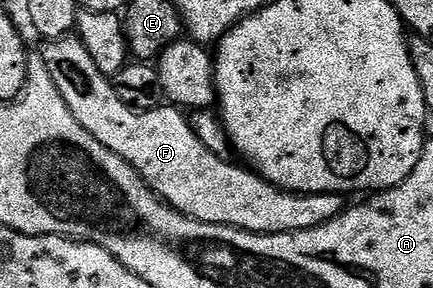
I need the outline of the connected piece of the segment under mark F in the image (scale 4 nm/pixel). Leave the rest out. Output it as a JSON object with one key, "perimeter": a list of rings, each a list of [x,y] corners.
{"perimeter":[[[78,35],[59,37],[56,41],[47,41],[44,46],[41,56],[45,59],[45,67],[49,67],[49,75],[53,75],[53,83],[57,83],[57,91],[61,91],[65,107],[73,111],[73,119],[77,119],[77,123],[81,123],[81,127],[85,127],[85,131],[97,139],[97,143],[133,166],[139,172],[139,178],[155,192],[155,196],[178,213],[184,213],[194,221],[228,225],[247,233],[292,233],[321,227],[343,212],[345,197],[342,193],[290,193],[288,189],[270,185],[250,168],[238,169],[230,165],[195,134],[194,127],[183,118],[186,117],[184,110],[170,103],[161,104],[155,109],[134,109],[117,99],[112,78],[97,71],[97,63],[93,63],[89,51],[85,51],[85,43],[81,43]]]}

